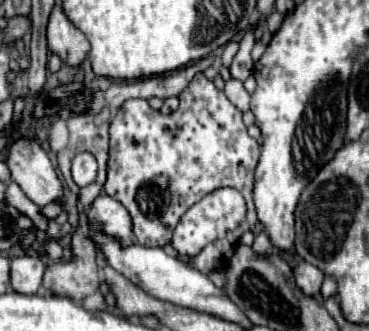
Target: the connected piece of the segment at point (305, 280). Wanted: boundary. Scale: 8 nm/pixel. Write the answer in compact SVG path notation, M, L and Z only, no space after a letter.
M301 261L301 263L295 267L297 287L299 287L305 295L317 295L319 289L321 289L323 279L325 279L323 271L319 271L315 265L311 265L311 263L307 263L307 261Z

